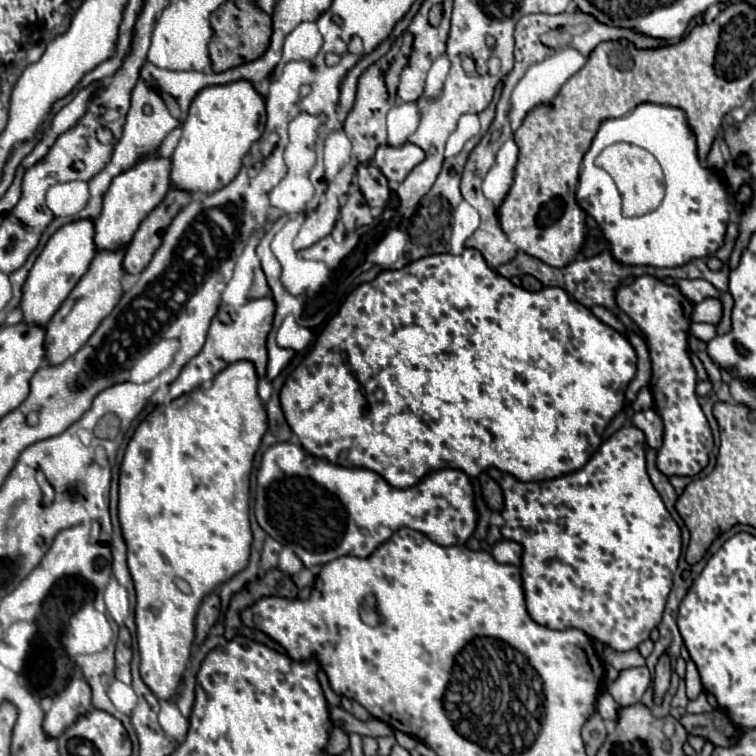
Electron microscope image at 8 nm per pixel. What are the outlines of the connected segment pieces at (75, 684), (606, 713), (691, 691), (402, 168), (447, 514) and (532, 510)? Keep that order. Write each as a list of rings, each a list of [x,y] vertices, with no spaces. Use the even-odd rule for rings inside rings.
[[[72,678],[70,684],[54,698],[52,710],[44,716],[44,734],[48,738],[58,738],[68,726],[76,722],[78,716],[90,710],[90,690],[86,690],[84,678]]]
[[[602,692],[600,698],[598,698],[598,712],[600,712],[600,716],[602,716],[604,720],[616,722],[618,710],[620,710],[620,706],[614,702],[614,698],[612,698],[608,692]]]
[[[686,660],[686,694],[688,694],[690,700],[694,700],[700,692],[702,692],[700,674],[698,674],[694,662],[692,660]]]
[[[410,142],[400,148],[380,146],[374,154],[374,164],[390,182],[402,182],[410,170],[422,162],[424,156],[424,150]]]
[[[282,442],[270,446],[262,456],[262,478],[258,470],[256,502],[254,514],[258,524],[266,534],[278,540],[282,546],[288,546],[306,568],[322,566],[340,556],[370,556],[382,542],[386,542],[394,530],[406,526],[426,534],[432,542],[440,546],[464,544],[476,528],[476,510],[472,498],[472,486],[468,476],[462,470],[434,470],[426,474],[416,486],[410,488],[392,488],[388,482],[366,468],[344,468],[336,466],[324,458],[308,454],[300,444]]]
[[[624,426],[620,428],[612,438],[608,438],[594,454],[592,458],[586,462],[586,466],[582,466],[582,470],[576,470],[574,474],[564,474],[560,478],[552,478],[546,482],[518,482],[512,474],[500,472],[496,468],[488,470],[490,478],[494,478],[502,492],[504,492],[504,510],[502,510],[502,518],[506,520],[506,526],[502,528],[502,536],[508,540],[514,540],[518,544],[522,544],[524,552],[522,552],[522,578],[524,578],[524,592],[526,592],[526,608],[528,614],[534,622],[552,628],[552,630],[564,630],[568,626],[580,628],[582,632],[586,632],[590,638],[608,644],[610,648],[614,648],[616,652],[626,652],[636,648],[642,640],[650,638],[650,632],[658,626],[658,622],[662,620],[662,612],[664,612],[664,604],[668,598],[668,592],[672,588],[672,572],[678,566],[678,558],[680,558],[680,528],[674,522],[674,518],[670,516],[670,512],[666,510],[660,494],[654,490],[648,472],[646,472],[646,456],[644,456],[644,432],[638,430],[636,426]]]

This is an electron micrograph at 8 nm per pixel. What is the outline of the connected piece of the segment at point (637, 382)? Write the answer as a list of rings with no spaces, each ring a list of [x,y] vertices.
[[[630,332],[630,334],[628,334],[628,340],[630,340],[630,344],[634,346],[634,350],[636,350],[636,354],[638,354],[638,372],[636,372],[636,376],[634,376],[634,380],[630,382],[628,392],[626,392],[628,404],[632,404],[632,400],[636,398],[638,390],[640,390],[642,386],[648,386],[648,382],[650,382],[650,352],[648,352],[648,346],[646,346],[644,338],[640,338],[638,334]]]

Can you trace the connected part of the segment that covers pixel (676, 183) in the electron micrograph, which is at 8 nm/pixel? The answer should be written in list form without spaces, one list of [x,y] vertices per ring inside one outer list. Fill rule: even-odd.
[[[644,102],[638,104],[632,112],[620,118],[608,118],[600,124],[590,150],[584,154],[582,160],[576,202],[586,214],[590,214],[598,222],[616,262],[624,266],[678,268],[694,258],[710,256],[724,246],[724,234],[730,218],[728,206],[732,202],[732,194],[728,186],[722,184],[722,178],[716,174],[714,168],[706,168],[700,164],[696,152],[696,136],[688,124],[684,110]],[[622,140],[652,152],[666,176],[666,196],[660,208],[640,218],[622,216],[618,188],[614,180],[594,164],[596,156],[606,146]]]

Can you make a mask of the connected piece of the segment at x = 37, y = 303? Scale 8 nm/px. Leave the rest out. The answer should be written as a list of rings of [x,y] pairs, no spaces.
[[[76,220],[62,226],[44,246],[40,256],[36,258],[24,286],[22,286],[22,322],[32,326],[46,326],[46,322],[54,316],[58,306],[66,300],[70,290],[78,284],[78,278],[86,274],[92,258],[96,254],[94,246],[94,226],[92,220]]]

